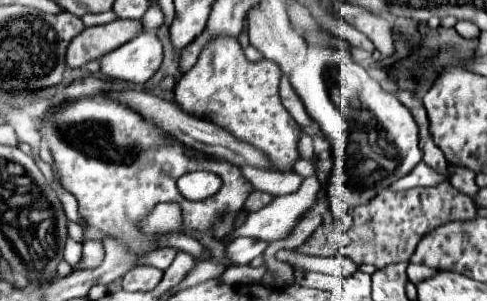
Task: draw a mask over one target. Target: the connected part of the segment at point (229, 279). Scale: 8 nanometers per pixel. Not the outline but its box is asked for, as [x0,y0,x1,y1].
[220,266,264,285]

